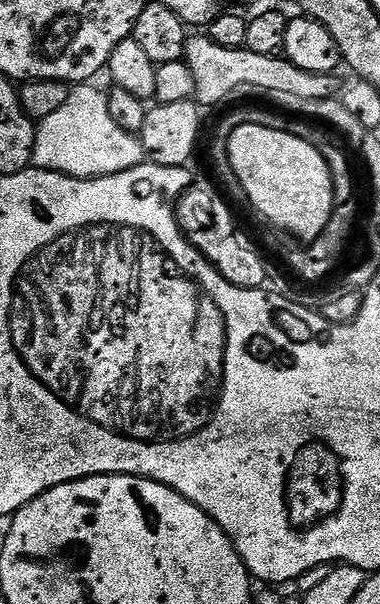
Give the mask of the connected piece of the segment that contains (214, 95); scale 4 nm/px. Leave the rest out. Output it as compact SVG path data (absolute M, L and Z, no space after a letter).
M208 36L191 37L186 44L186 67L192 72L194 81L194 98L203 107L214 106L222 102L233 90L241 86L255 86L258 90L267 90L270 94L283 94L295 103L300 100L320 100L325 102L339 93L340 82L334 74L320 72L304 72L304 68L296 68L290 59L283 56L256 56L256 52L248 49L224 48L216 44Z

